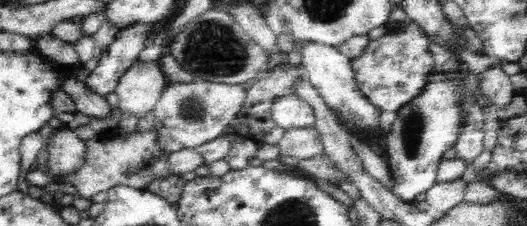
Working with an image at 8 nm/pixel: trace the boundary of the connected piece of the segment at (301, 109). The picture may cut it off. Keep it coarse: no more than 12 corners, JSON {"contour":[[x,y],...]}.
{"contour":[[295,92],[274,98],[274,124],[285,130],[316,124],[314,109]]}

